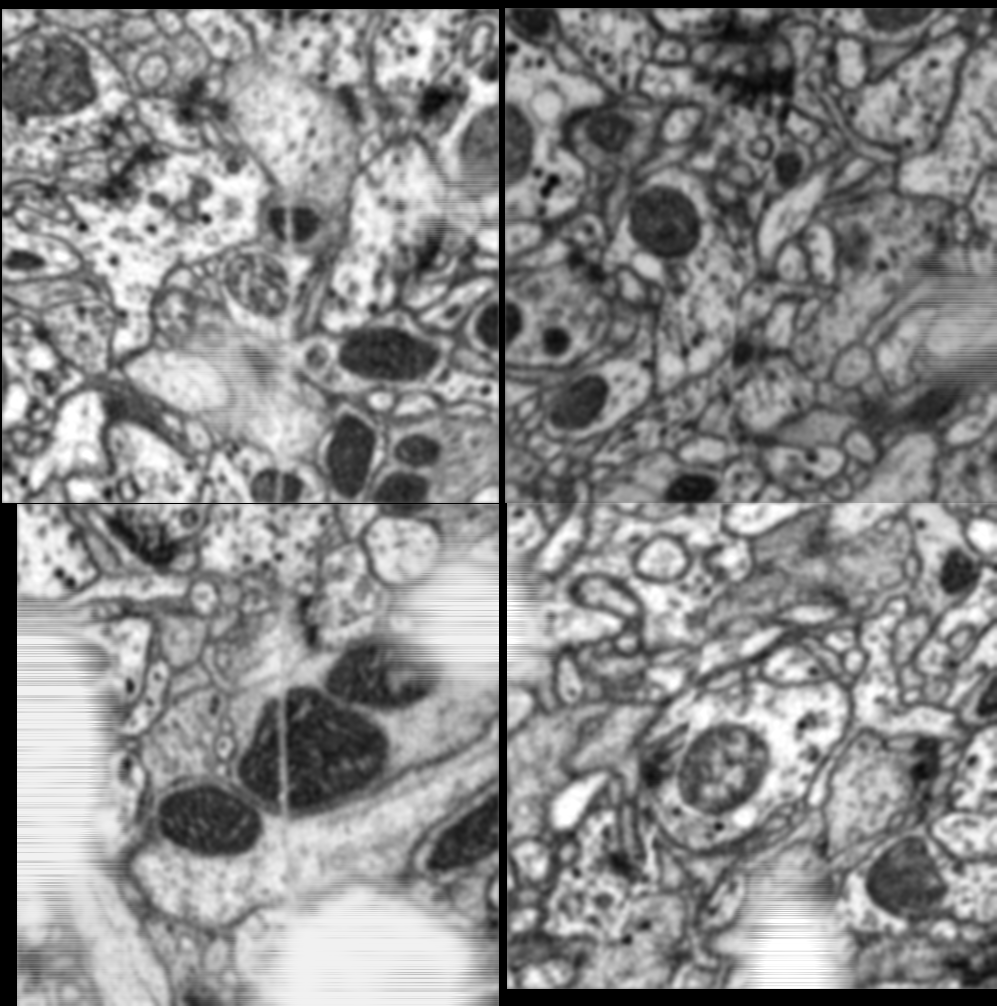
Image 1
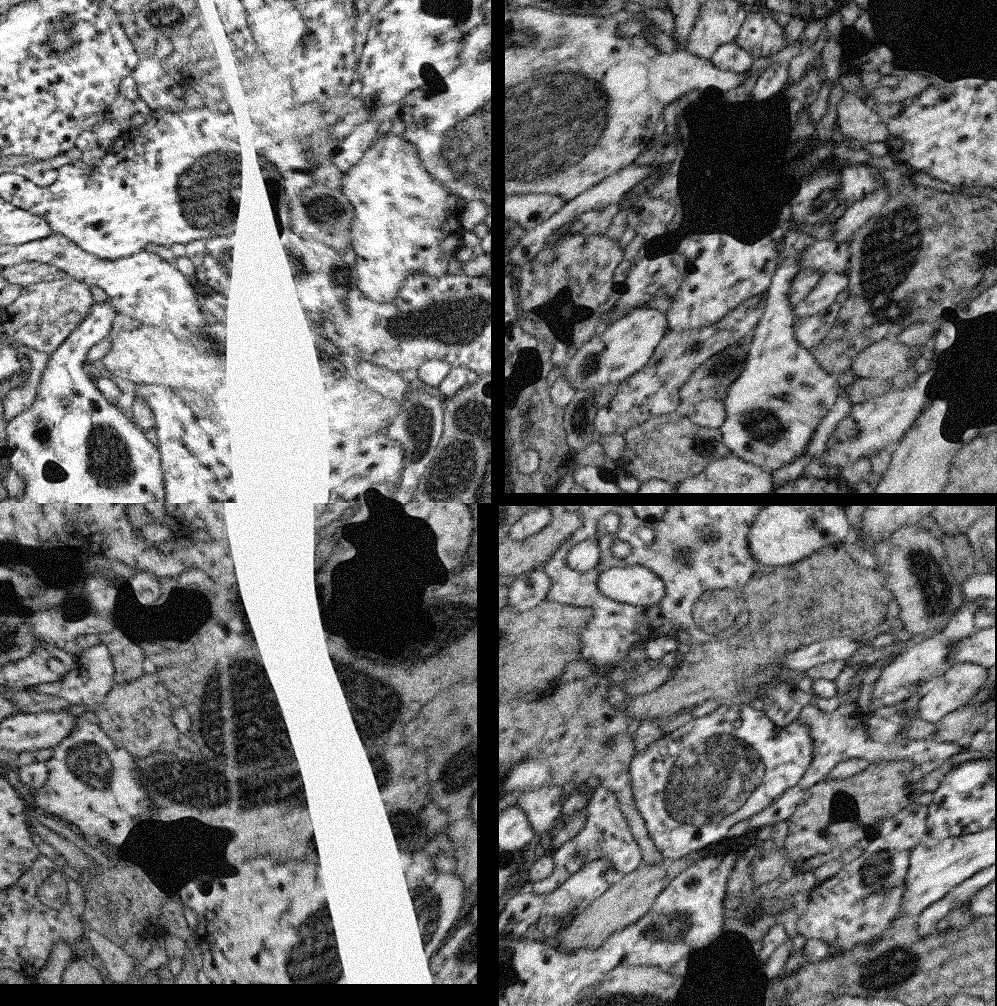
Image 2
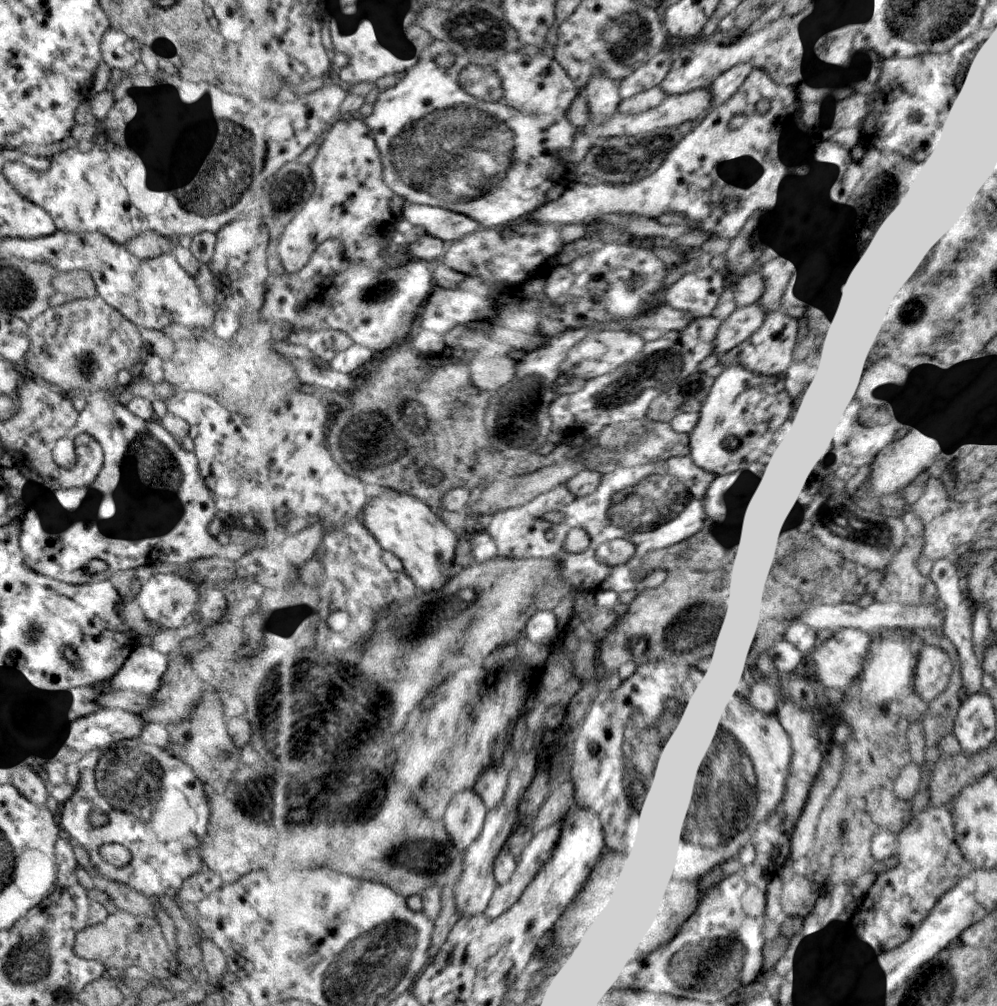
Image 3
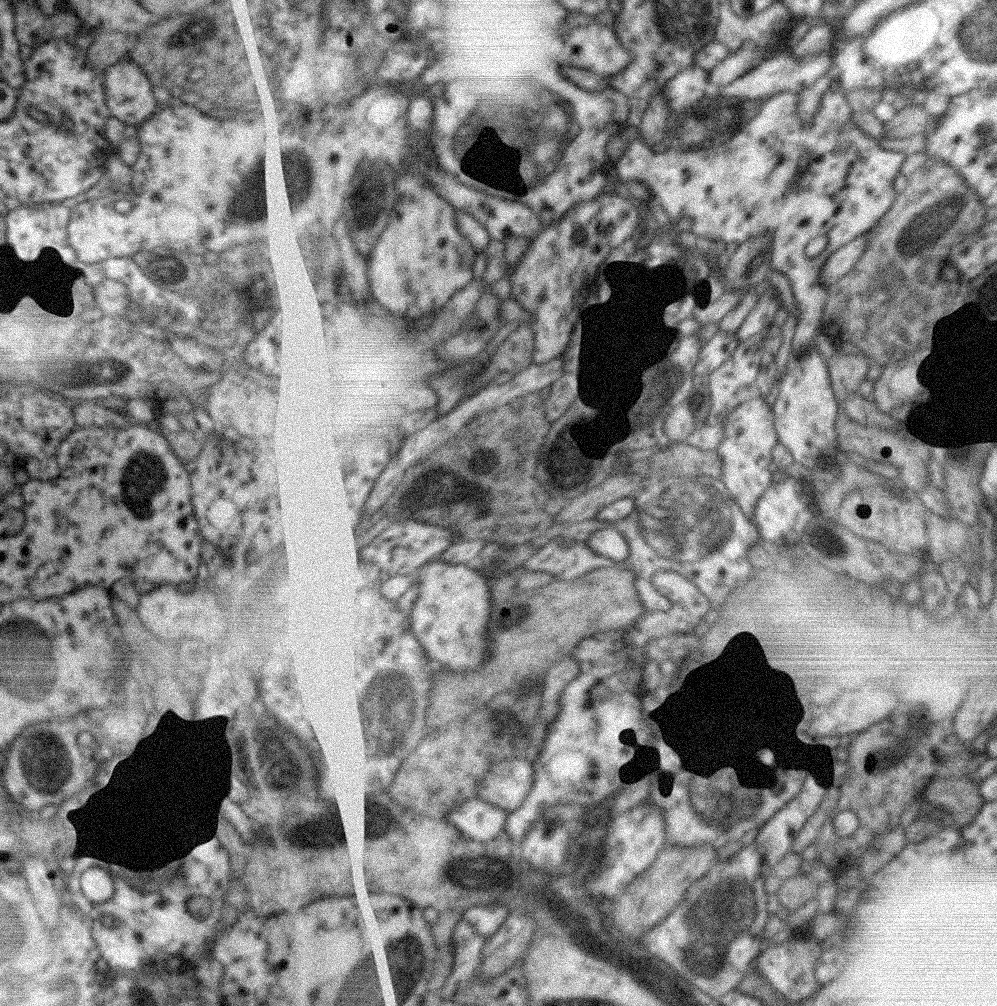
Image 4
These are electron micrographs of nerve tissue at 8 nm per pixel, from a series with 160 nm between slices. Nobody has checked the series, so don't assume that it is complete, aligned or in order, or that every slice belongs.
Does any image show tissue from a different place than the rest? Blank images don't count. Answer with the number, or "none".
none

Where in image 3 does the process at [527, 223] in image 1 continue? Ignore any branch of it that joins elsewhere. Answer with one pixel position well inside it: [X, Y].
[443, 223]

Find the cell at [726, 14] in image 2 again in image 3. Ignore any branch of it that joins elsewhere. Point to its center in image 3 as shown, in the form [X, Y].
[652, 75]

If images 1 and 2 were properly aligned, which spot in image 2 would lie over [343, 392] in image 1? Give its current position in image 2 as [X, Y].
[406, 360]

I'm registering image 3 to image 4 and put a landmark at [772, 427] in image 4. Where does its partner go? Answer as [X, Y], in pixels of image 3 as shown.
[769, 414]

